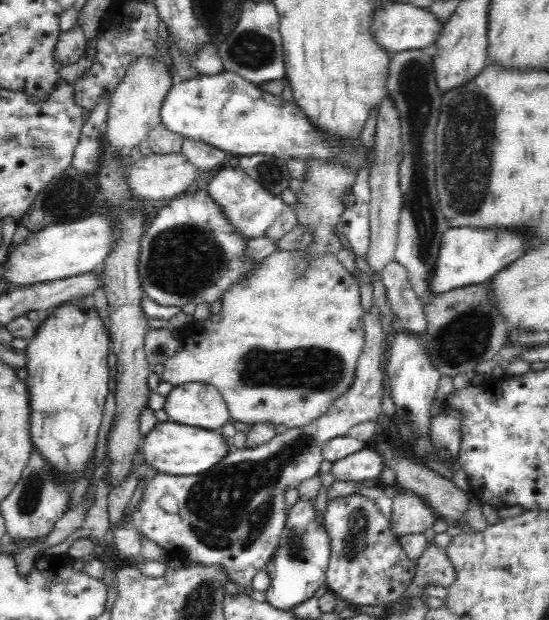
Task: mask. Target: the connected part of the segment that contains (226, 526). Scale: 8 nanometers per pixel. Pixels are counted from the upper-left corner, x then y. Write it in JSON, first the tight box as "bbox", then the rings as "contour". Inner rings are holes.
{"bbox":[132,304,383,596],"contour":[[[373,304],[370,311],[363,312],[364,324],[364,350],[357,362],[357,371],[352,388],[343,396],[338,397],[325,415],[312,423],[296,429],[287,429],[284,433],[276,435],[268,443],[248,448],[236,448],[233,445],[226,453],[226,457],[198,475],[168,475],[162,472],[147,483],[143,490],[140,503],[132,509],[132,519],[135,529],[141,535],[157,543],[164,549],[167,559],[188,559],[194,563],[216,564],[226,570],[228,581],[236,583],[238,591],[252,596],[254,588],[252,578],[258,571],[265,569],[270,561],[278,539],[282,535],[286,523],[287,509],[285,494],[291,488],[298,488],[302,481],[319,474],[320,463],[324,460],[322,453],[324,444],[336,437],[348,436],[350,428],[360,423],[376,421],[382,411],[383,404],[383,377],[381,365],[381,345],[383,341],[382,324],[380,324],[380,309]],[[164,496],[172,496],[178,502],[176,513],[166,512],[158,501]]]}

